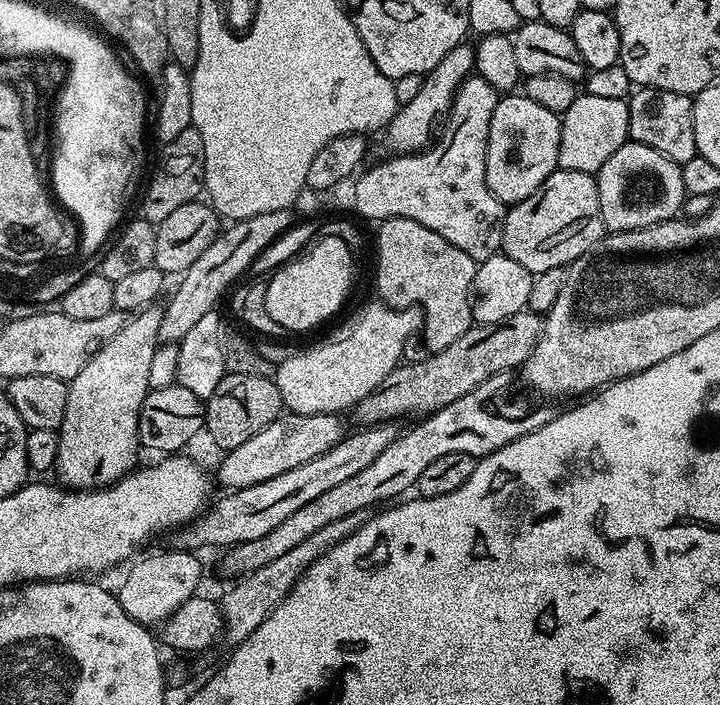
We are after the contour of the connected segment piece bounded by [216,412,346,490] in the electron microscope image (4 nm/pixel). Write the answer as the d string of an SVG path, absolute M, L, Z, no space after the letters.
M288 412L281 414L266 430L258 430L254 438L242 442L242 446L234 446L223 453L220 469L216 476L220 479L221 489L235 490L249 488L258 482L266 482L266 478L278 478L286 470L294 470L294 466L302 466L302 462L310 462L310 458L318 458L318 454L326 454L330 446L343 440L346 427L340 421L339 415L326 414L298 414Z

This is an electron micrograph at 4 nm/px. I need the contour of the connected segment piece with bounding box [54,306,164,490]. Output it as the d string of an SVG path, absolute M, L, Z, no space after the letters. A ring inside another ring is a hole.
M149 306L140 309L131 318L125 319L122 330L74 374L72 380L67 381L68 397L66 398L66 414L62 414L62 422L58 429L60 441L58 442L58 458L54 476L65 489L91 490L106 488L127 476L137 467L136 455L142 452L140 435L138 434L138 418L142 410L142 402L150 391L149 375L150 362L153 361L154 352L160 344L158 326L162 326L164 308Z

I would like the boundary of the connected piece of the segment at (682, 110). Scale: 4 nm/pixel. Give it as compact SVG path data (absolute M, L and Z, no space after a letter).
M637 87L626 101L626 136L633 144L650 146L658 154L666 154L675 164L690 162L698 155L694 142L693 97L670 90Z

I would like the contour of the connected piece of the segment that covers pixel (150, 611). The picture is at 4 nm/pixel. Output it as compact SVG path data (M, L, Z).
M169 547L167 551L152 552L144 557L141 555L131 565L133 568L125 574L124 581L121 582L120 588L118 587L118 599L122 610L126 610L126 614L130 614L130 618L139 624L159 625L166 618L170 618L170 614L174 614L174 610L178 610L182 602L201 591L200 579L204 576L204 568L196 557L199 555L187 548Z

